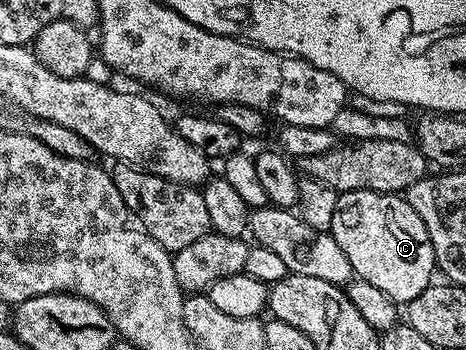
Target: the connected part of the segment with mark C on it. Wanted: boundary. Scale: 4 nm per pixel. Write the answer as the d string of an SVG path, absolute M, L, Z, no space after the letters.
M364 189L340 193L329 231L333 239L337 239L341 251L345 251L349 263L353 263L356 278L365 283L373 283L373 287L385 291L385 295L389 295L389 299L393 299L396 303L417 299L421 291L425 291L433 284L434 277L431 276L436 276L437 273L433 243L429 239L429 231L425 231L425 223L421 223L421 215L413 211L406 196Z

